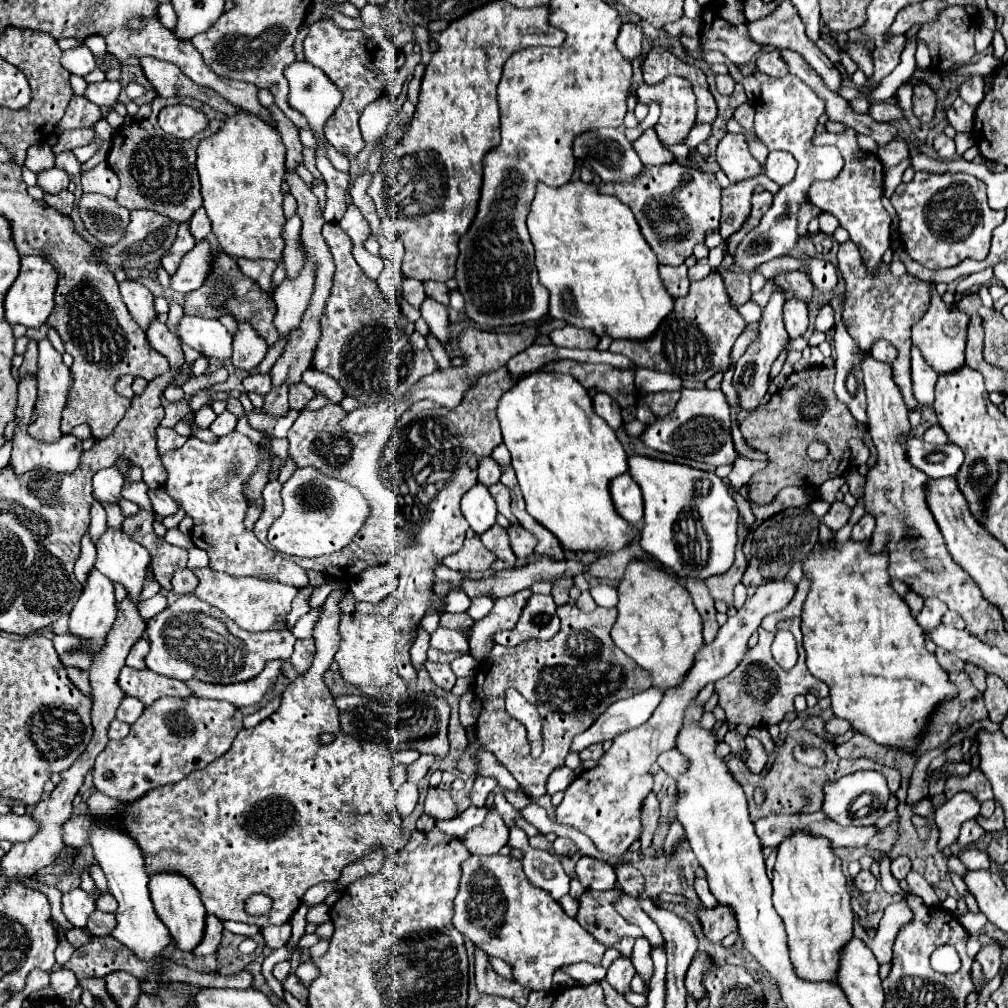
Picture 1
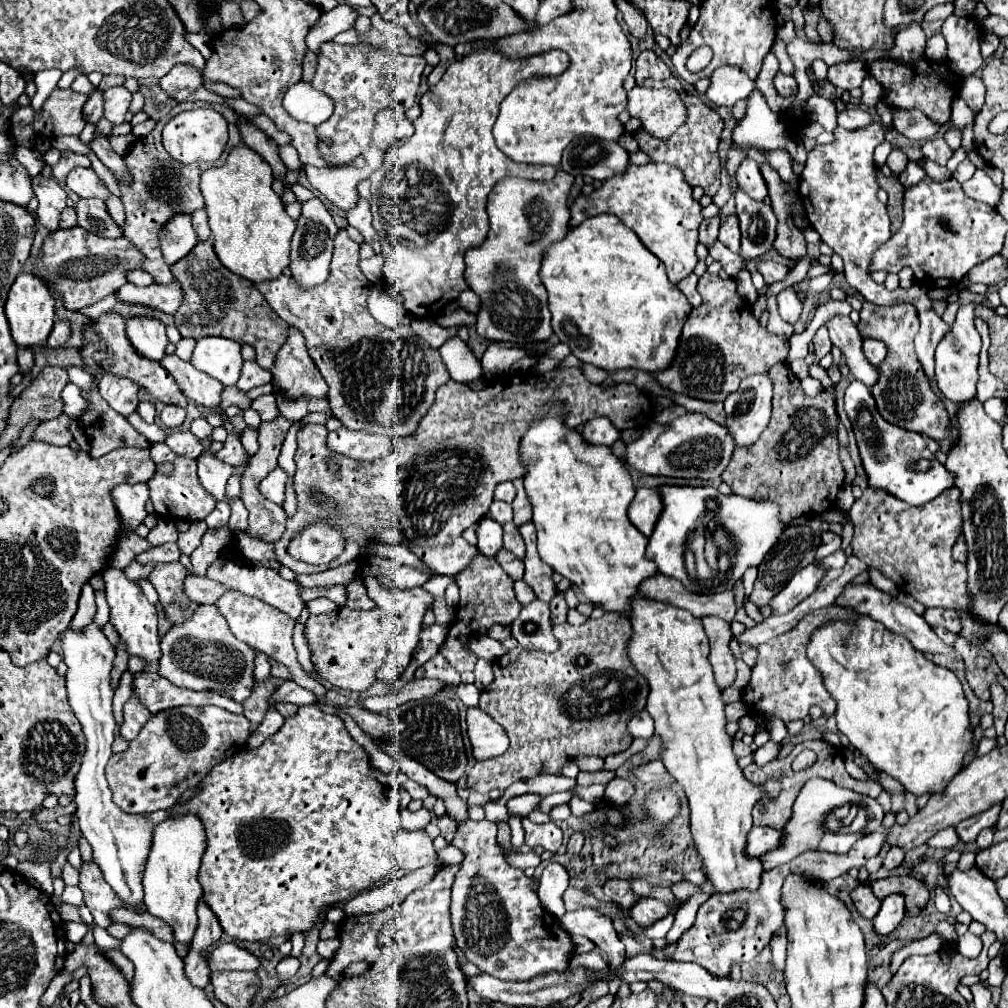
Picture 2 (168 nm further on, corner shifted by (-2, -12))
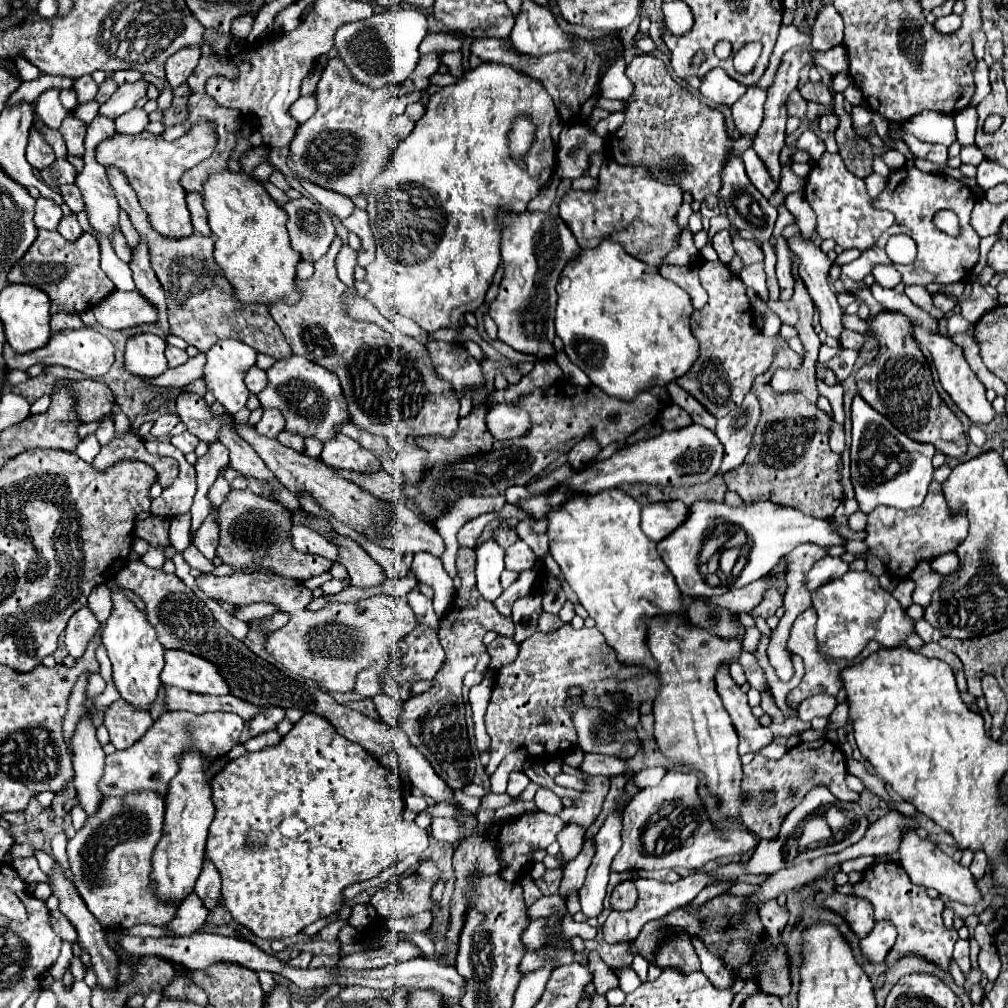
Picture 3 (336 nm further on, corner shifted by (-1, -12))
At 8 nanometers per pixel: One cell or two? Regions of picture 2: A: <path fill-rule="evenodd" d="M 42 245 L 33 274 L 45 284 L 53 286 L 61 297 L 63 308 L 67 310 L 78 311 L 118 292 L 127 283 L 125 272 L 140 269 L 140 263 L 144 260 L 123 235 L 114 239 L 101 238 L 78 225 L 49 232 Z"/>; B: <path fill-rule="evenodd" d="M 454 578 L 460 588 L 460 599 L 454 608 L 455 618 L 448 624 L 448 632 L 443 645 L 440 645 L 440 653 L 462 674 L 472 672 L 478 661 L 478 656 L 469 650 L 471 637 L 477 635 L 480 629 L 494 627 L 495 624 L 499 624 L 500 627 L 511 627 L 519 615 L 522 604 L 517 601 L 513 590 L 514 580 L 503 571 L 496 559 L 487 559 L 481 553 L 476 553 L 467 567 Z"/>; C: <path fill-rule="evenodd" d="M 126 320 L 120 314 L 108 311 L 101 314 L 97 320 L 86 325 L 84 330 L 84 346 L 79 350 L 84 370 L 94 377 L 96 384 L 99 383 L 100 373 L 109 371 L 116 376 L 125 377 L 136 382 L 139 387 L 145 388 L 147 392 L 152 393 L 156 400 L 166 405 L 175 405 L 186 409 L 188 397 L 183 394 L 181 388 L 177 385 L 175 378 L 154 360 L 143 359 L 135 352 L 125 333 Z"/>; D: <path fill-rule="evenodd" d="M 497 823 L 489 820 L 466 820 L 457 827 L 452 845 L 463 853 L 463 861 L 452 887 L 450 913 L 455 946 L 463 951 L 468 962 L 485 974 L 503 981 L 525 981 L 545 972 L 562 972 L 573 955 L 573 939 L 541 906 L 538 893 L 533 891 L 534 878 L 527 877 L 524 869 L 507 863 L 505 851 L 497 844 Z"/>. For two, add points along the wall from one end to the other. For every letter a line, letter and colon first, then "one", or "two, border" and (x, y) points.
A: one
B: one
C: one
D: one

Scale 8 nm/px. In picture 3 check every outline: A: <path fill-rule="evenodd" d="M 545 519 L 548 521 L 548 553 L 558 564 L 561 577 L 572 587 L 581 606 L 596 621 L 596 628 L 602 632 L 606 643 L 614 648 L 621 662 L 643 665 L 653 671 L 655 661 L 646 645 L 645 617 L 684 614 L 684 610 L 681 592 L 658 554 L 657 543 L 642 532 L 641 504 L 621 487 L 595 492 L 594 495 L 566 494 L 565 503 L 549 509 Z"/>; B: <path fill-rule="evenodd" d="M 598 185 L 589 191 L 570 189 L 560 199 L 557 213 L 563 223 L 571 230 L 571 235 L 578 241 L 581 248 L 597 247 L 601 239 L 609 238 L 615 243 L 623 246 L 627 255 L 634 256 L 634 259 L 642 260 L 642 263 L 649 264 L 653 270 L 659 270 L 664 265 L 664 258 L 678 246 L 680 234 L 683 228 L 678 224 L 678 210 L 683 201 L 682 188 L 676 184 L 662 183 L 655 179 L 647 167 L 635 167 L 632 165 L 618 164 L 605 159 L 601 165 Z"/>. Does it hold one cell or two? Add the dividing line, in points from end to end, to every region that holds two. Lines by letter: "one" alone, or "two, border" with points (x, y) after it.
A: one
B: one

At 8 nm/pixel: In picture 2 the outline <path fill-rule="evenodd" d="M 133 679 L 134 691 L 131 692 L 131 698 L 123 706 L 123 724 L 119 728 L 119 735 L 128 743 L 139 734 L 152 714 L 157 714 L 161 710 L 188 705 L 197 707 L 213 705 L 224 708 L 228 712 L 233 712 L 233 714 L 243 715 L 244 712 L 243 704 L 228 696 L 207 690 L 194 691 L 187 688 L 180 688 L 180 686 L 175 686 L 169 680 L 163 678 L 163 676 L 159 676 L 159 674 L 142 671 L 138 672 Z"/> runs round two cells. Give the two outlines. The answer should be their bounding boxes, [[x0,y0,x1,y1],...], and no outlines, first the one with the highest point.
[[133,671,244,715],[119,691,151,742]]

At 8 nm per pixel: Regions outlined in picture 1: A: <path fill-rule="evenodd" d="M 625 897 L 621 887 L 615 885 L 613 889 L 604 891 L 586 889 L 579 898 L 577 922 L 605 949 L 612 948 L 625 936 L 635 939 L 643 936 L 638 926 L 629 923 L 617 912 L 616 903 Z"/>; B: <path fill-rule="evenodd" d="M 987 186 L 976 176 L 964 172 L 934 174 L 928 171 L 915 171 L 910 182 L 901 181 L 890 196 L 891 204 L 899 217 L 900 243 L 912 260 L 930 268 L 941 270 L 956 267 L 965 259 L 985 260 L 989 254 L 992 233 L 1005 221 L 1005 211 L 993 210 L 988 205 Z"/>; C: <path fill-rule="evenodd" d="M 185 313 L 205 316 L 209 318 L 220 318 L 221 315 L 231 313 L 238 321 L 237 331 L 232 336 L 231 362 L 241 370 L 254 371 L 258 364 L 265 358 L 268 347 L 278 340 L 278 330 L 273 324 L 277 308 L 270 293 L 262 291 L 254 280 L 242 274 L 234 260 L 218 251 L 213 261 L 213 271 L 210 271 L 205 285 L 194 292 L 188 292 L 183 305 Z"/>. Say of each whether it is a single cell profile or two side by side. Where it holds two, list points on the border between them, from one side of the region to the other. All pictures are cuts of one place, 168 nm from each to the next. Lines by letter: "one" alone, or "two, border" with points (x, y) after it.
A: one
B: one
C: two, border (238, 321), (248, 321), (268, 346)

